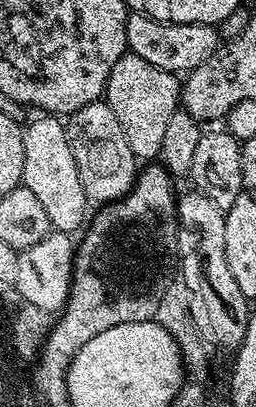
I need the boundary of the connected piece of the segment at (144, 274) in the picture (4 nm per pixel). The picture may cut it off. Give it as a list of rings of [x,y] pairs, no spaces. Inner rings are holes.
[[[160,164],[143,165],[134,187],[115,202],[99,205],[85,227],[86,235],[77,239],[68,300],[56,321],[70,322],[70,330],[82,326],[82,346],[88,344],[86,326],[94,326],[94,336],[100,336],[116,324],[149,322],[155,317],[178,254],[180,223],[174,186],[175,179]]]

